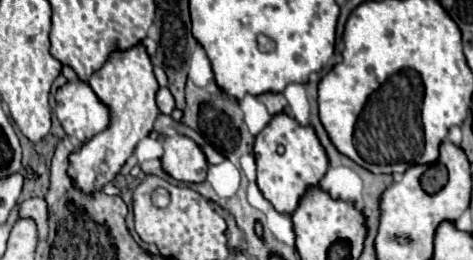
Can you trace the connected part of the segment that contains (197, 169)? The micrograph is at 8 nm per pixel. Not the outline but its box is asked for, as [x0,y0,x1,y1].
[162,133,206,183]

